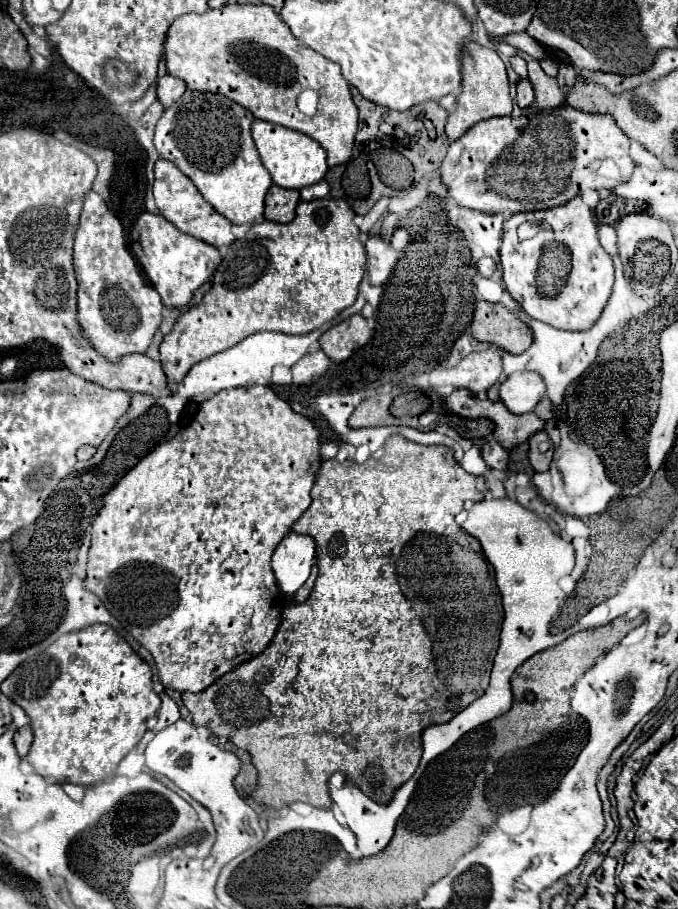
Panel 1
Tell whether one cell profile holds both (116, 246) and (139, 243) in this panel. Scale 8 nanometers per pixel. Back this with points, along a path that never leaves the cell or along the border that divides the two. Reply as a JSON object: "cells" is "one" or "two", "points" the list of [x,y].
{"cells":"two","points":[[127,233],[131,254],[139,262],[139,266],[141,266],[141,270],[145,273],[147,280],[160,294],[164,306]]}

